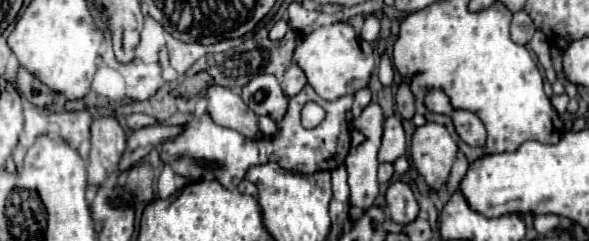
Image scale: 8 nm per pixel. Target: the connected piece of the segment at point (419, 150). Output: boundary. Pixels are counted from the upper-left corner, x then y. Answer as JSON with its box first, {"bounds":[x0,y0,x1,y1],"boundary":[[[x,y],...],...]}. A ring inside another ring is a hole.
{"bounds":[411,122,457,188],"boundary":[[[427,122],[415,128],[411,138],[411,160],[429,188],[439,188],[441,184],[445,184],[455,154],[457,144],[449,136],[445,126]]]}

